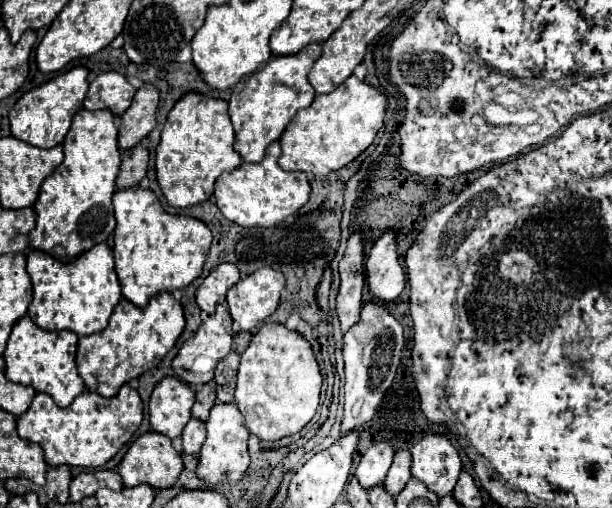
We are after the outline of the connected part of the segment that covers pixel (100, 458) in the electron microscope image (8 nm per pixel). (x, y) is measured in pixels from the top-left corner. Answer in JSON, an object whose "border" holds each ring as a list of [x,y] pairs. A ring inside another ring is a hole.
{"border":[[[123,384],[113,398],[99,396],[85,390],[71,406],[59,408],[49,394],[35,394],[29,410],[17,418],[17,432],[21,438],[41,444],[45,462],[51,466],[83,466],[99,468],[111,460],[123,444],[131,440],[143,420],[143,402],[129,384]]]}

